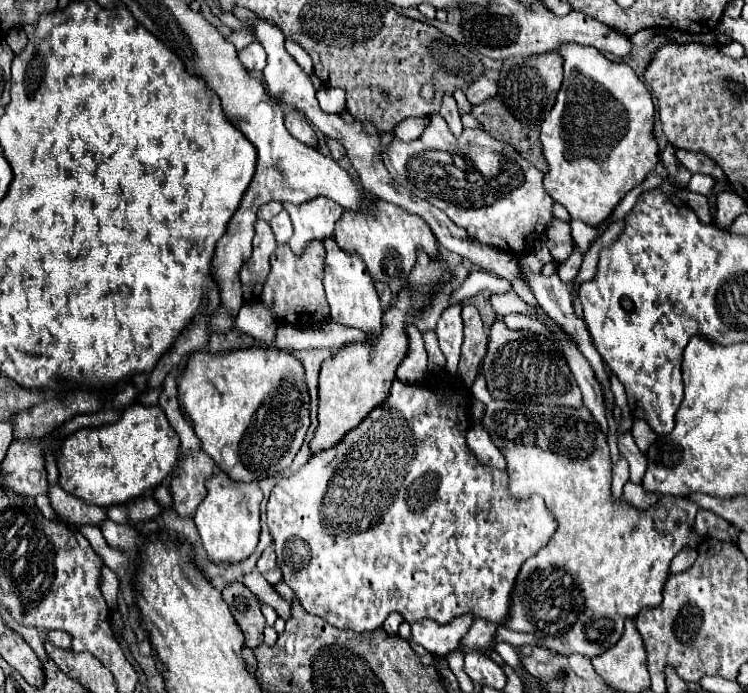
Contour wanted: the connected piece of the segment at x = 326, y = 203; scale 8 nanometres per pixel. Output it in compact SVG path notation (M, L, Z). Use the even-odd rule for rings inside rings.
M316 197L314 201L302 205L288 203L284 209L294 225L294 237L288 243L294 255L302 255L312 241L324 243L326 237L334 237L334 225L344 213L338 203L326 197Z

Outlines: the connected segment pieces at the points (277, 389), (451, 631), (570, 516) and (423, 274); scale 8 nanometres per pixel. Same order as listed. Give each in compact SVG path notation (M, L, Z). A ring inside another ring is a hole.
M252 347L222 355L190 353L180 377L178 397L204 453L234 481L252 483L288 469L310 425L304 369L288 351ZM224 451L236 455L234 465L226 461Z
M464 613L462 617L456 617L446 625L422 619L412 625L412 639L414 643L422 645L426 651L444 657L460 647L460 641L468 633L472 623L474 623L472 613Z
M478 375L478 383L472 393L484 401L486 411L482 417L484 429L490 433L494 445L504 453L510 477L510 497L522 499L540 495L546 507L554 515L558 529L550 543L532 559L528 559L514 583L510 597L510 613L502 623L506 629L532 633L538 637L538 645L560 655L580 653L588 659L608 651L624 631L624 621L634 619L642 609L654 609L662 601L662 587L668 579L668 565L684 545L696 545L698 537L690 531L690 525L698 513L698 505L684 497L660 497L656 507L648 511L636 511L632 505L620 501L612 503L610 483L612 465L608 455L606 437L600 425L594 421L586 407L526 407L502 399L484 395L484 377Z
M418 253L418 261L410 273L408 285L398 293L398 299L392 307L384 313L384 331L380 337L370 337L368 343L354 343L338 353L334 353L320 371L318 379L318 429L310 441L310 453L318 453L322 449L330 449L350 433L356 425L360 425L368 413L378 407L390 393L396 367L406 355L408 349L408 337L406 337L406 321L408 317L416 315L418 309L422 309L428 303L428 297L432 289L440 283L450 279L446 269L442 269L440 259L432 261L426 253Z

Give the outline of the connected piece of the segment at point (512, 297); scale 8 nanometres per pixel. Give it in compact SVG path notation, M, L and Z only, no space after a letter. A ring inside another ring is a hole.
M508 291L508 293L502 293L502 295L492 295L490 297L490 303L494 307L494 311L504 317L504 315L510 315L510 313L524 313L524 315L532 315L530 307L524 305L524 301L514 293L514 291Z

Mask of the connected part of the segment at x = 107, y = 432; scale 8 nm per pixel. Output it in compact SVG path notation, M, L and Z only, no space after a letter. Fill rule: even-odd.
M130 405L122 419L112 423L112 425L104 425L104 427L86 427L86 429L78 429L76 433L68 435L62 445L58 447L58 471L60 471L60 479L58 485L72 497L82 499L88 505L98 505L98 507L112 507L112 505L124 505L128 501L134 501L142 495L146 495L148 491L152 491L154 487L158 487L176 467L178 463L178 453L180 453L180 441L178 435L174 433L174 429L170 427L168 419L164 417L164 411L154 405L154 407L144 407L144 405Z

